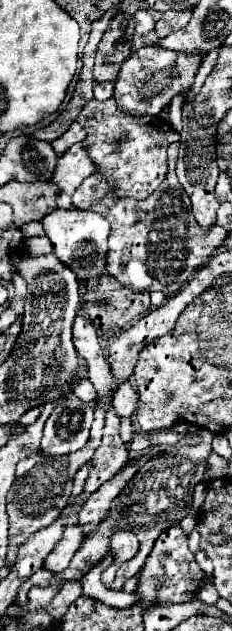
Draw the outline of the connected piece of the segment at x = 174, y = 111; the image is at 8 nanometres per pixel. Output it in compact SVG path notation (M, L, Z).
M187 92L181 96L173 96L171 104L169 104L169 124L175 128L175 132L181 132L181 108L187 100Z

